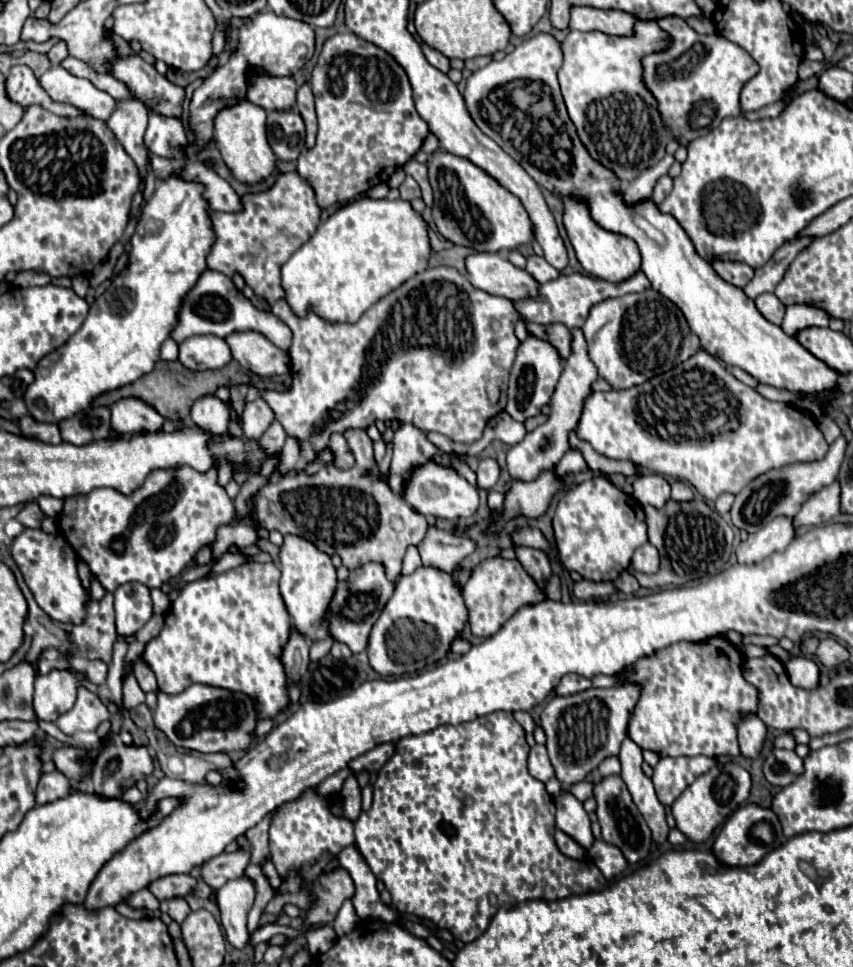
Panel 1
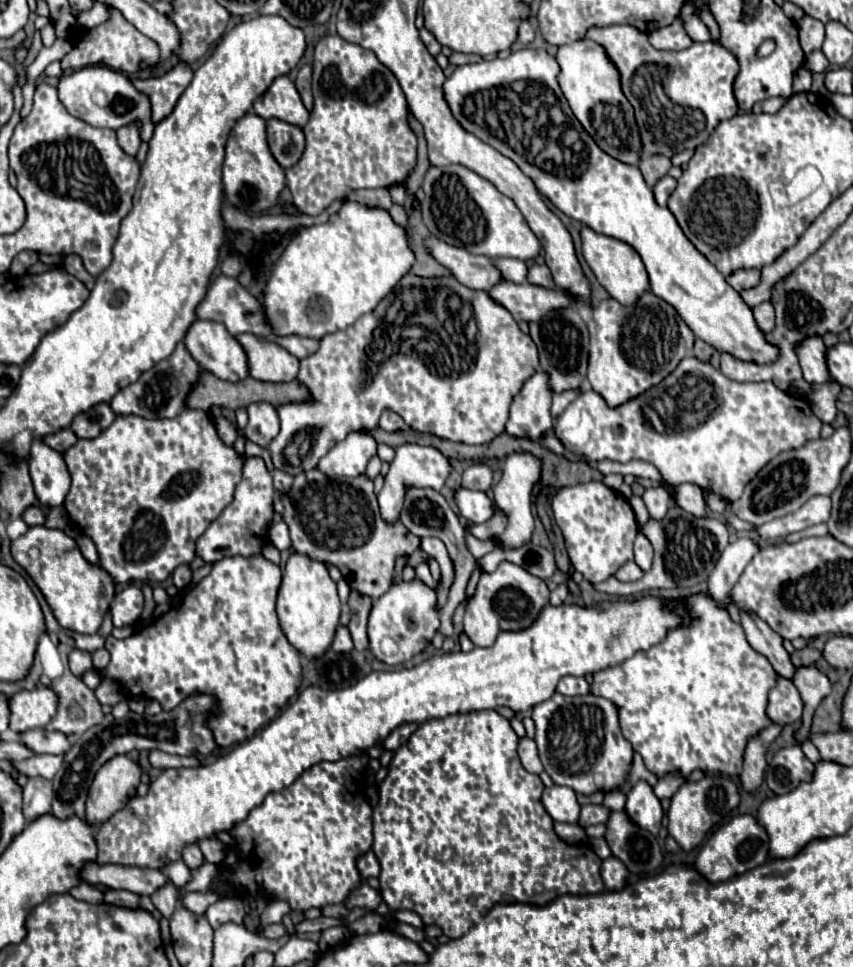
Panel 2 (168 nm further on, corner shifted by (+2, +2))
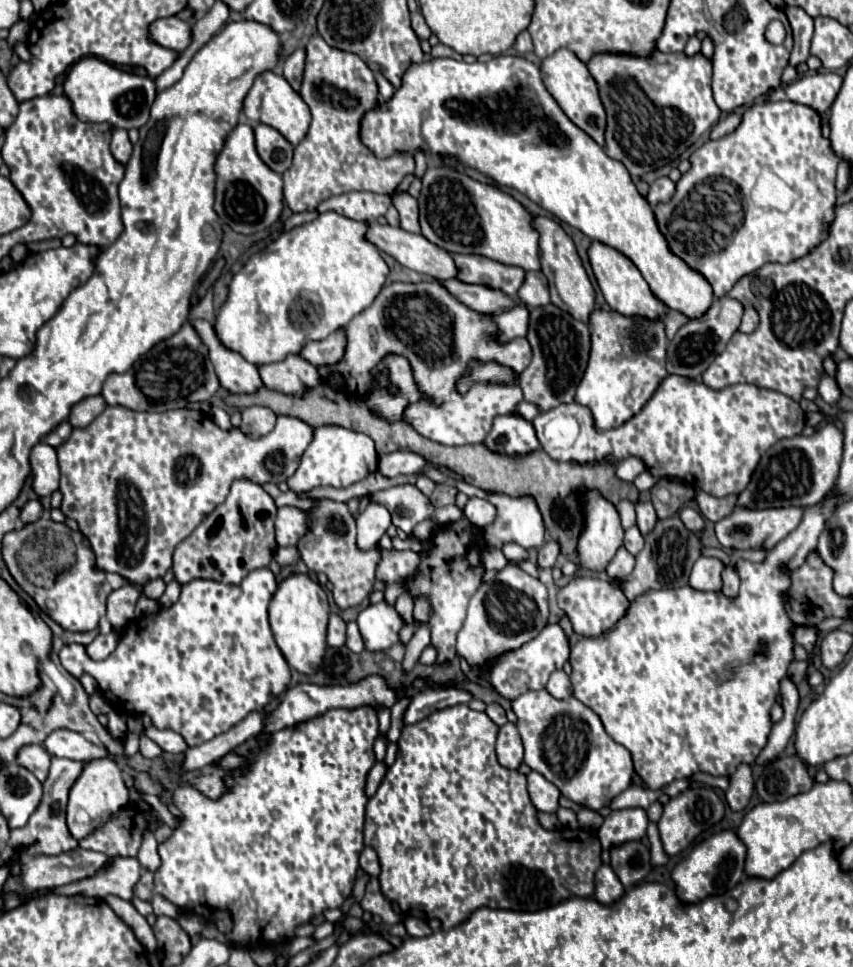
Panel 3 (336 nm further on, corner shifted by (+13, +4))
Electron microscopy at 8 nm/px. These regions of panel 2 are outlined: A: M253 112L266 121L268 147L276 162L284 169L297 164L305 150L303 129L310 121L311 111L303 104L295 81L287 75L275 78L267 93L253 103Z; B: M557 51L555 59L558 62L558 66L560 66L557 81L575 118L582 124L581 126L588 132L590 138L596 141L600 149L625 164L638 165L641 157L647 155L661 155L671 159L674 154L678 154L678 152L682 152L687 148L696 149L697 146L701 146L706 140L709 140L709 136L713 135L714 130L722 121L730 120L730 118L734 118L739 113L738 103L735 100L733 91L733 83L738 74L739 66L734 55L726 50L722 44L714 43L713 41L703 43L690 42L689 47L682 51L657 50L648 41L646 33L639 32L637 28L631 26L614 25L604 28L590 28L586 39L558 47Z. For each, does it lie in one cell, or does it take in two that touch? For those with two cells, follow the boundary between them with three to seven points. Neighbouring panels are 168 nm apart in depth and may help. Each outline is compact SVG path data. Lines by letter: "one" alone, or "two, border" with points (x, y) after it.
A: two, border (266, 121), (271, 117), (275, 117), (297, 125), (302, 129)
B: two, border (587, 38), (602, 48), (618, 72), (620, 89), (633, 110), (641, 143), (640, 157)

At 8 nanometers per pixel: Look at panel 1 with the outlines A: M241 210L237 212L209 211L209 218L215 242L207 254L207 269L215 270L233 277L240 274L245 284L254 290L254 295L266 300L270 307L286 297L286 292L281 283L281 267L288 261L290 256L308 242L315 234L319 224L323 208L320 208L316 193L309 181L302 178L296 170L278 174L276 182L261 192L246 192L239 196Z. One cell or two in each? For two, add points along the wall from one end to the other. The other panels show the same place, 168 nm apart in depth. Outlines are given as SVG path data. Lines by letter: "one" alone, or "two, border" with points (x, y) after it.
A: one

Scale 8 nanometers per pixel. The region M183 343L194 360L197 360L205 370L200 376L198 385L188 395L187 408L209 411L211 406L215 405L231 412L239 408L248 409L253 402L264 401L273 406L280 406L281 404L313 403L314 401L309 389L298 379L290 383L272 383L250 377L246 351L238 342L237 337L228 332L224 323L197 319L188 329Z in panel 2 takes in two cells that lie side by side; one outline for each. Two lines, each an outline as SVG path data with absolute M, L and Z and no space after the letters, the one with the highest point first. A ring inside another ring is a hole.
M197 319L188 329L183 343L202 369L211 372L217 378L228 382L240 382L250 377L246 351L237 337L228 332L224 323Z
M204 371L200 376L198 385L188 395L186 407L209 411L211 406L215 405L231 412L239 408L248 409L248 406L253 402L261 401L273 404L273 406L280 406L289 403L313 403L314 399L306 385L301 384L298 379L292 380L290 383L272 383L248 377L245 380L240 380L240 382L228 382L217 378L211 372Z

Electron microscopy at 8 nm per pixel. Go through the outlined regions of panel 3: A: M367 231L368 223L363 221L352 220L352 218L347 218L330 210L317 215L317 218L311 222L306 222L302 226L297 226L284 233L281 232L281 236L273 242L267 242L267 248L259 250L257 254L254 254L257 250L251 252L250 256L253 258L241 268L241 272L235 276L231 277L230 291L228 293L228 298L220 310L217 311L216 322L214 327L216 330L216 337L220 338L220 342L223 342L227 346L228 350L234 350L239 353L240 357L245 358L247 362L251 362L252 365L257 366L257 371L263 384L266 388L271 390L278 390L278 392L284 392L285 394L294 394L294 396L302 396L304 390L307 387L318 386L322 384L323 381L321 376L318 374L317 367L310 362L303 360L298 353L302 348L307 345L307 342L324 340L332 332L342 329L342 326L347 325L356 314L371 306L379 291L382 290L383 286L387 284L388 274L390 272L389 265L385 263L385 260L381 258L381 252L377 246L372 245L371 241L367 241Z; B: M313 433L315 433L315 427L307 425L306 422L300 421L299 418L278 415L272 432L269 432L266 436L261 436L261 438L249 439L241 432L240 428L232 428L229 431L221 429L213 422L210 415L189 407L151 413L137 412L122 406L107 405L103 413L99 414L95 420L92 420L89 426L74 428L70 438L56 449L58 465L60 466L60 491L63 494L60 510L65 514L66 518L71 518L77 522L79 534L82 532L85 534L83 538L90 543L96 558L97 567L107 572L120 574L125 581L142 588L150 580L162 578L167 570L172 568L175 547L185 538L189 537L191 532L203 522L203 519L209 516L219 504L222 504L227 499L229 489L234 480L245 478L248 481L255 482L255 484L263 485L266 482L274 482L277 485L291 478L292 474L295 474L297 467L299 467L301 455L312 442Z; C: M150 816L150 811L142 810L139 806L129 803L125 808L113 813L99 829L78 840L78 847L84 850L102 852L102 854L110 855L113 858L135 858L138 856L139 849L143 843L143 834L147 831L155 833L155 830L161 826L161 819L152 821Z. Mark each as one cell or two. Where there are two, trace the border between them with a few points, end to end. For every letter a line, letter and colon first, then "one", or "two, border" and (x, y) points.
A: two, border (297, 354), (289, 353), (281, 360), (257, 366)
B: one
C: one

